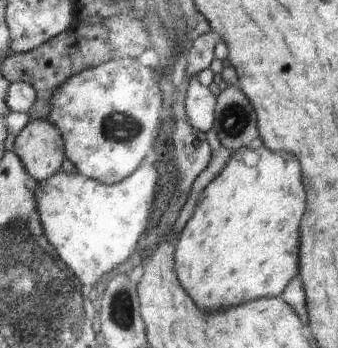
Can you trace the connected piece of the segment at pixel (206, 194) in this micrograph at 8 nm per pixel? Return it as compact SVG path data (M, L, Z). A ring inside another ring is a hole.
M263 145L235 150L217 177L205 186L202 199L175 242L174 267L178 279L189 287L188 294L193 295L195 303L209 309L280 296L285 286L300 273L297 251L303 213L305 189L301 183L301 167L291 153L273 153Z

